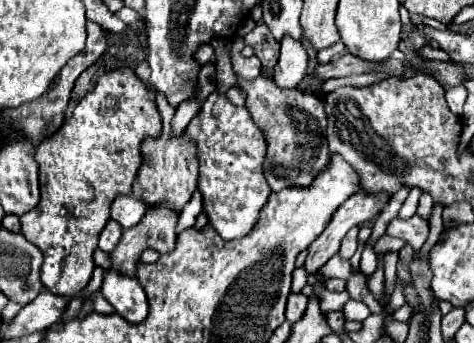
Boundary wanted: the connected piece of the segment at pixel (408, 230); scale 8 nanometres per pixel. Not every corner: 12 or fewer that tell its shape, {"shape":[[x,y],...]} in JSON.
{"shape":[[417,214],[409,220],[393,218],[389,236],[407,240],[421,250],[429,236],[429,224]]}

